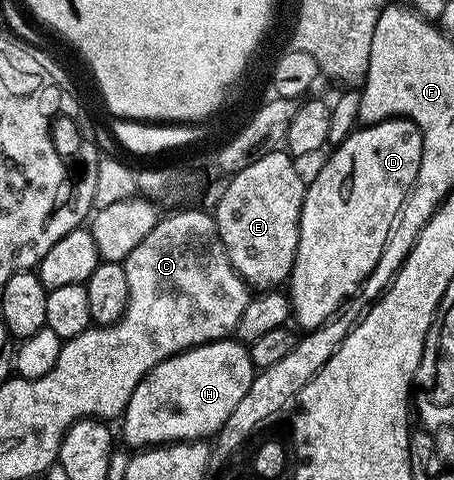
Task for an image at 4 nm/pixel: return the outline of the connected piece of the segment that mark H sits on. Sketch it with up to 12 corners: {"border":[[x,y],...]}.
{"border":[[249,346],[160,361],[120,416],[130,449],[217,435],[248,393]]}

